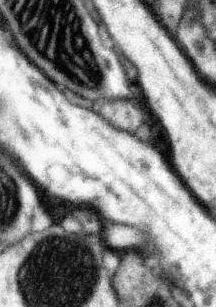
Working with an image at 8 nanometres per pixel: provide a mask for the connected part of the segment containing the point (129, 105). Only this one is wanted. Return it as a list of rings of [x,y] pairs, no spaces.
[[[96,101],[96,113],[102,113],[104,119],[108,117],[116,117],[118,123],[122,125],[122,131],[136,131],[142,121],[146,121],[146,111],[142,109],[140,103],[136,101],[124,101],[124,103],[104,103],[104,101]]]

